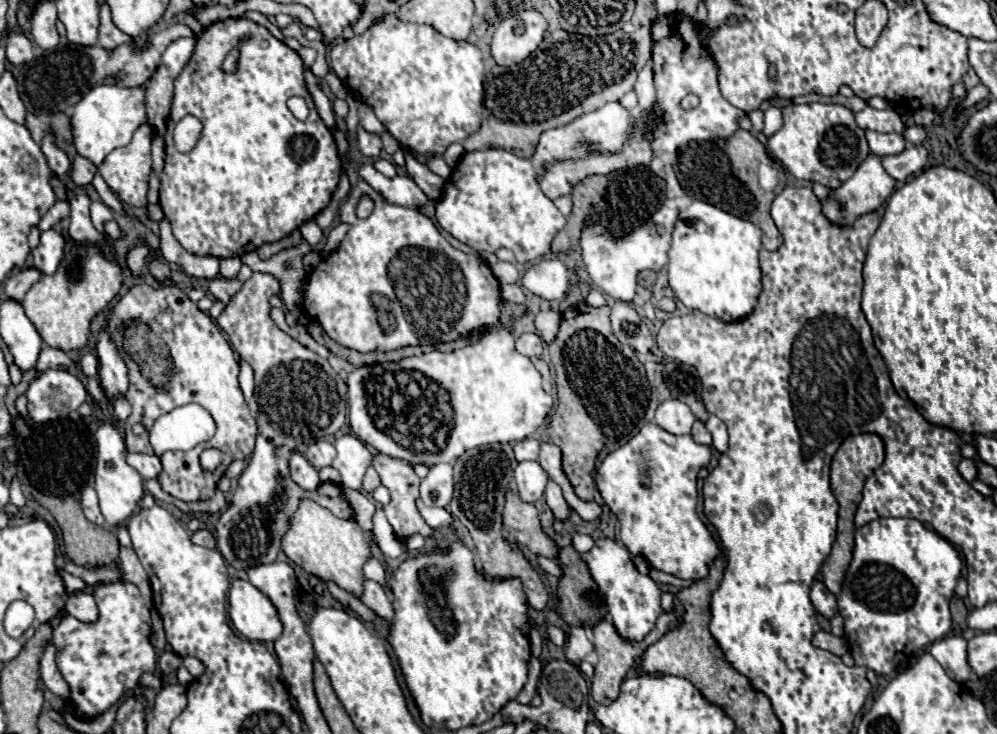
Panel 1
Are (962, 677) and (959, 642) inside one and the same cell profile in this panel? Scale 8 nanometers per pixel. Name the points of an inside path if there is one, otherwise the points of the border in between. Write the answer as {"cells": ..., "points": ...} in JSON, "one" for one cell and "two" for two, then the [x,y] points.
{"cells":"one","points":[[955,660]]}

